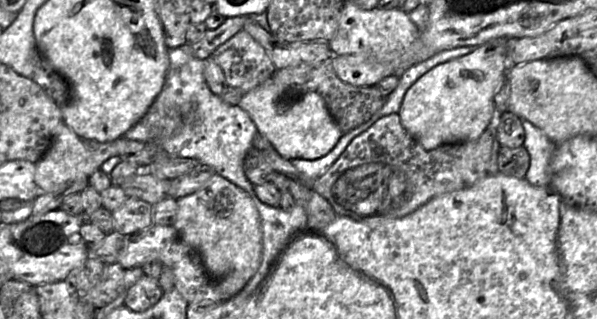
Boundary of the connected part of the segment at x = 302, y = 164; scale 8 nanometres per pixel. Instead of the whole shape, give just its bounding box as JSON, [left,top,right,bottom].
[289,121,371,188]

